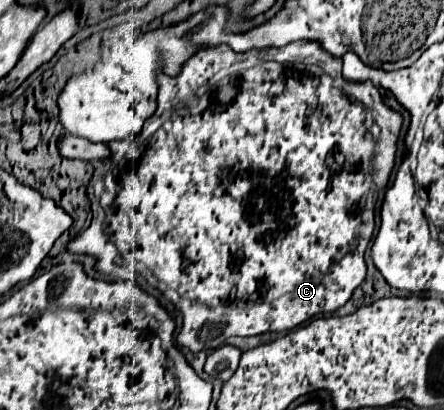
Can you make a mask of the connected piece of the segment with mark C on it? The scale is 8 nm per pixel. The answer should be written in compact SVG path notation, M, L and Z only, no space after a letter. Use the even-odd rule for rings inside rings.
M297 41L281 49L247 53L235 53L230 47L221 45L217 49L205 49L193 55L185 63L183 75L175 79L161 75L159 107L143 127L149 128L149 138L161 125L163 127L151 137L151 145L145 147L139 161L111 173L107 171L117 163L117 159L125 155L125 145L109 143L113 155L103 163L103 167L95 169L95 177L87 187L93 221L87 231L69 243L69 251L95 255L95 267L105 275L125 277L123 261L133 261L135 269L153 287L157 287L159 281L165 283L167 299L171 299L183 313L183 329L177 341L179 345L189 347L193 353L213 351L233 335L249 337L267 331L289 331L317 313L331 313L345 305L353 289L359 287L366 277L367 266L363 261L363 253L372 240L375 227L371 220L363 221L361 227L359 209L360 205L363 212L363 203L366 203L364 207L367 210L374 210L380 190L375 187L375 183L373 185L369 175L373 141L369 133L371 119L373 125L379 127L377 139L397 139L401 131L401 115L381 101L377 87L371 83L343 81L345 85L339 85L339 89L333 87L333 79L329 75L339 73L339 69L341 59L327 57L327 53L323 53L317 43ZM222 67L233 67L241 75L227 77L227 87L219 89L219 95L195 97L199 87L209 83L209 79ZM105 213L107 233L115 237L119 251L103 229Z

